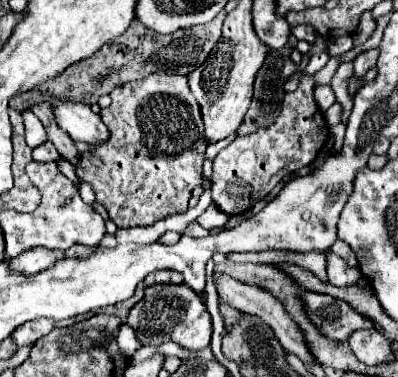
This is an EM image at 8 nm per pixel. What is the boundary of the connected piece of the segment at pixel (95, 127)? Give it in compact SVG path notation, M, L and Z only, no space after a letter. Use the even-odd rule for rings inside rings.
M60 101L54 107L54 119L74 141L102 143L108 139L106 125L88 105L76 101Z

